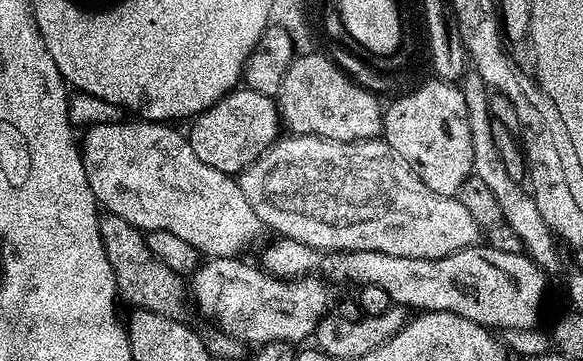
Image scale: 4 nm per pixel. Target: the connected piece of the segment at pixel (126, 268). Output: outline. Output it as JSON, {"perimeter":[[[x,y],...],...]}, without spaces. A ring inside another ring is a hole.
{"perimeter":[[[105,213],[101,217],[101,238],[107,251],[107,259],[111,263],[111,271],[115,271],[118,298],[124,304],[126,301],[133,309],[146,309],[164,317],[181,319],[186,316],[186,278],[153,257],[148,249],[146,234],[142,230],[127,223],[127,219],[117,217],[113,213]]]}

